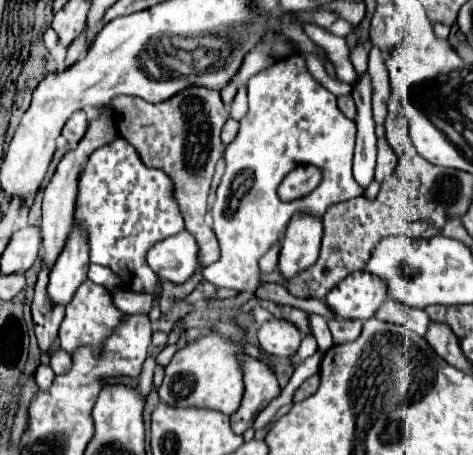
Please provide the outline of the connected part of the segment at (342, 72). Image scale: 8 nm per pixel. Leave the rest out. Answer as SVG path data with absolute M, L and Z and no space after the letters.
M304 26L304 32L326 52L328 60L332 62L334 70L336 70L336 76L342 80L342 82L354 82L356 78L356 70L350 62L350 50L348 50L348 44L344 38L338 38L334 34L326 34L324 28L318 28L318 26Z

